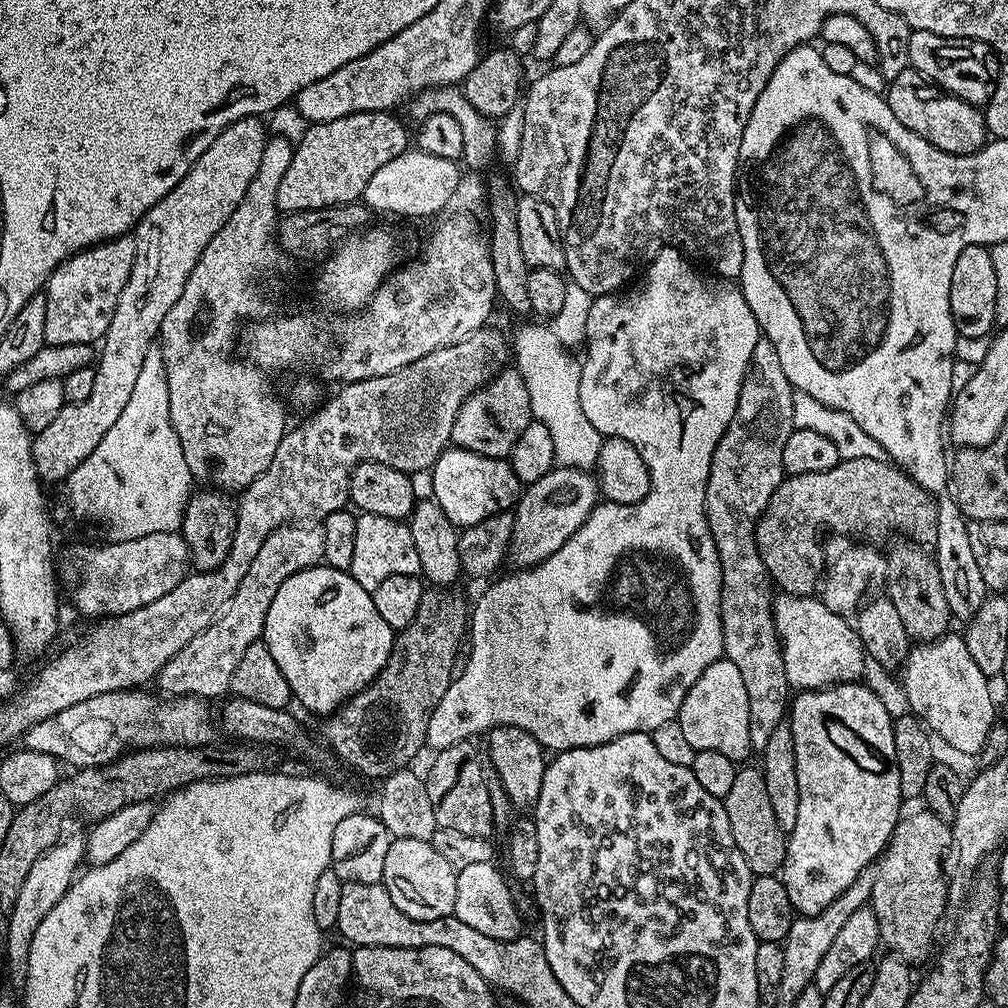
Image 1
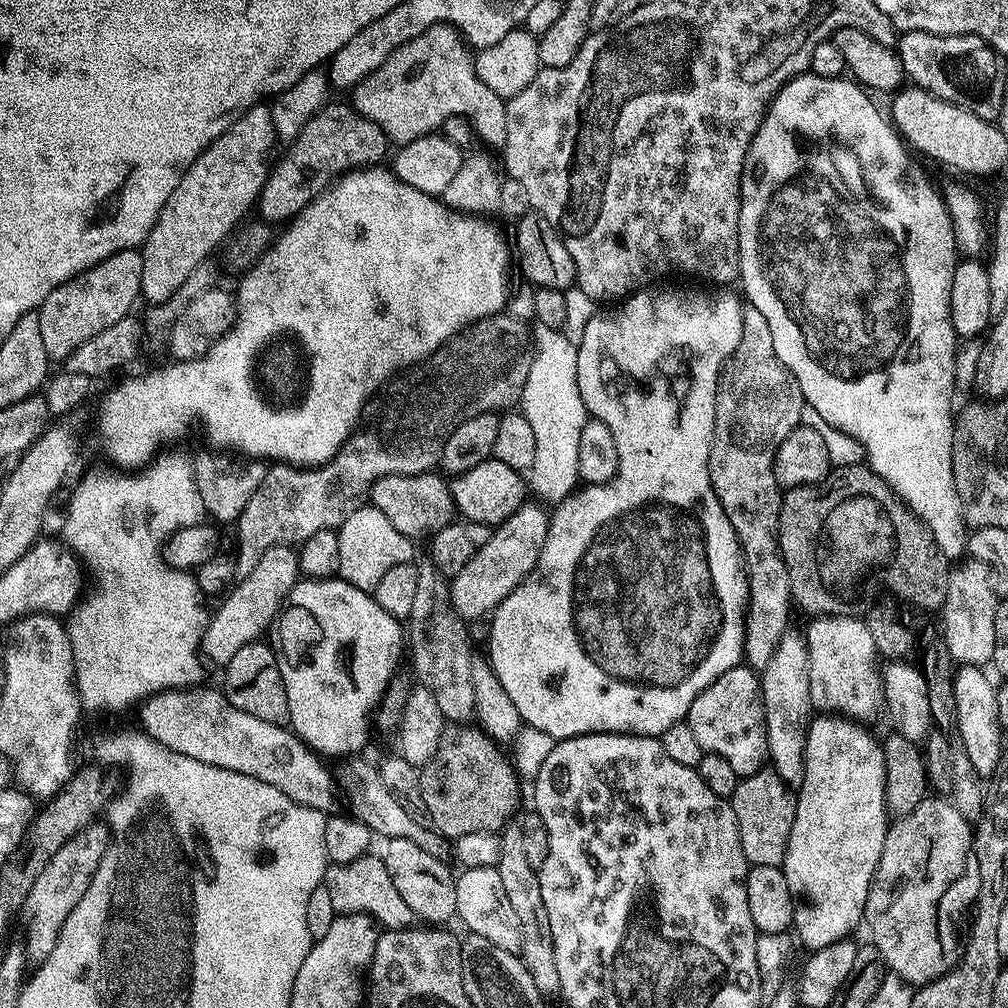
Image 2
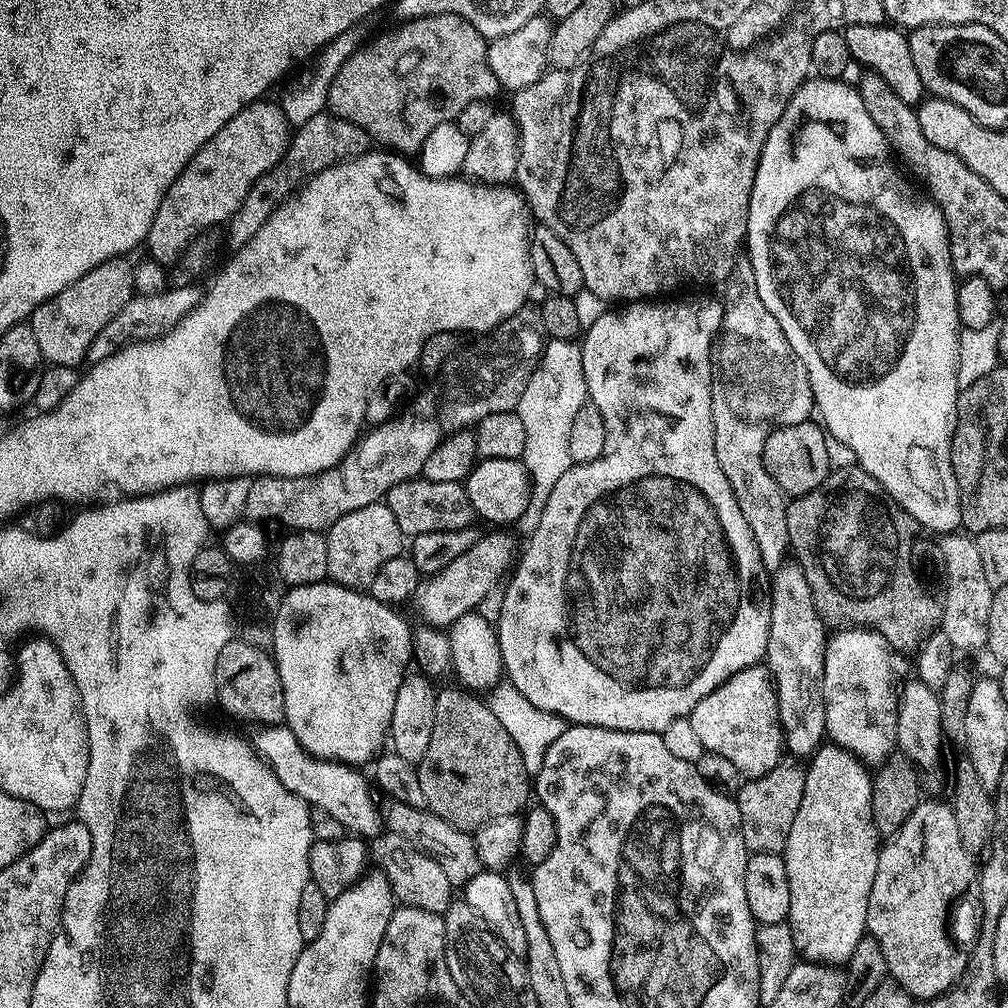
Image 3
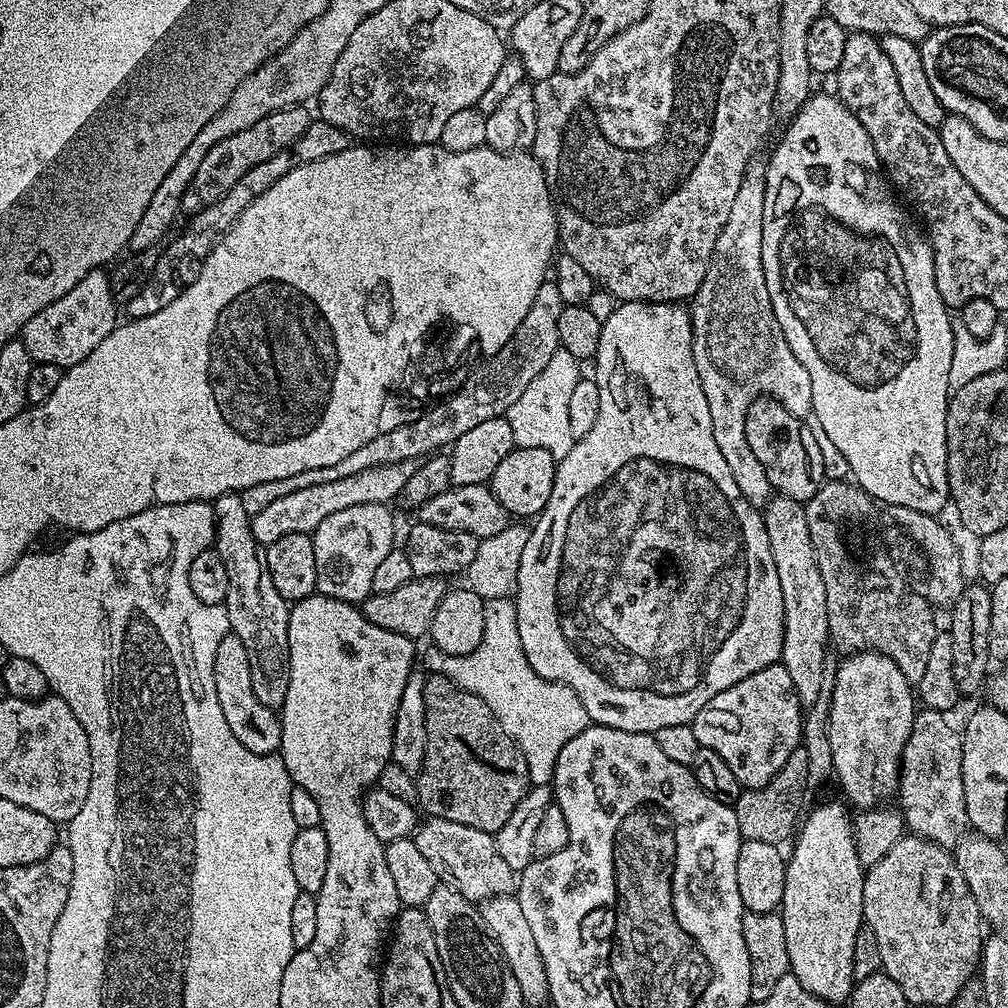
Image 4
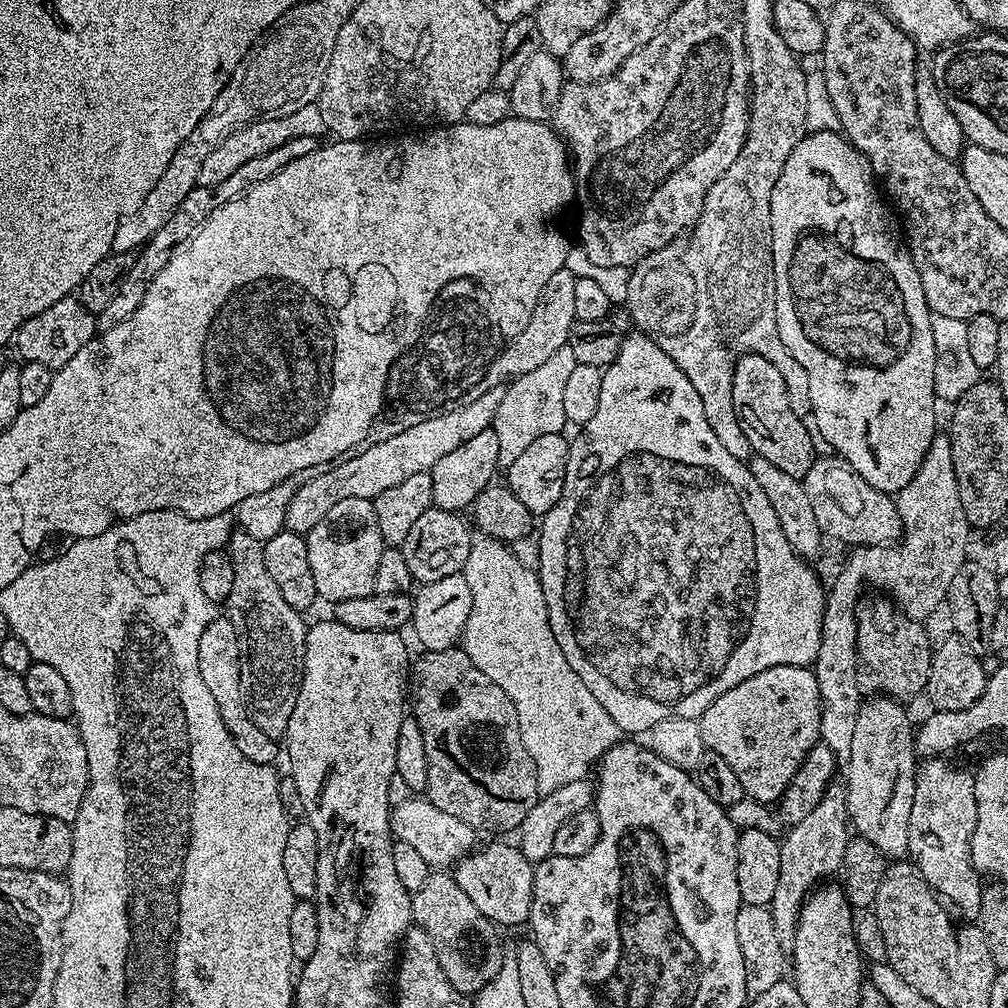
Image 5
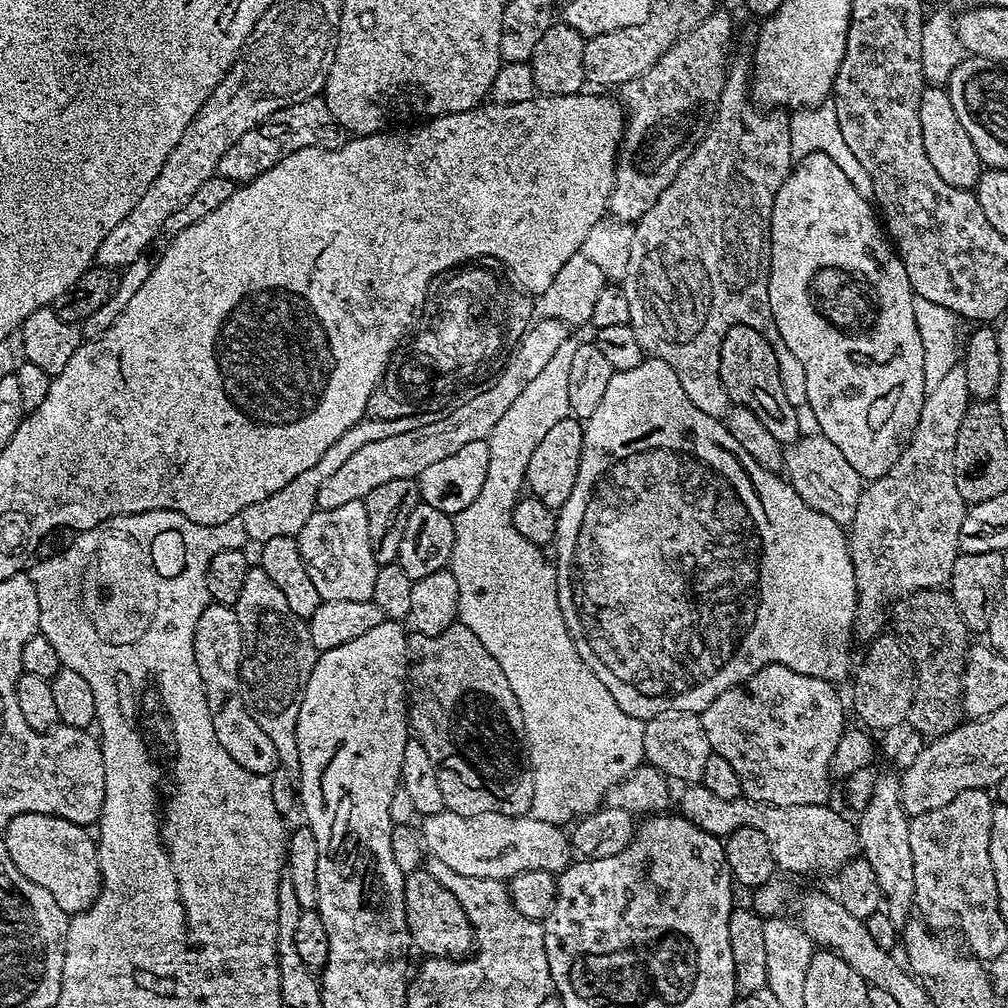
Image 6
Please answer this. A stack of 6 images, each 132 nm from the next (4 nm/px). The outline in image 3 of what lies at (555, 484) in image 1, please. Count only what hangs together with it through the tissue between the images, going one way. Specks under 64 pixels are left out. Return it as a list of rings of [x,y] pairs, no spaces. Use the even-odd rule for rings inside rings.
[[[492,530],[489,536],[481,535],[474,542],[474,546],[470,546],[466,554],[454,558],[450,566],[434,573],[433,576],[421,579],[410,604],[411,607],[416,607],[417,614],[424,619],[421,621],[427,627],[447,630],[462,614],[477,611],[481,607],[479,604],[491,594],[492,587],[500,580],[500,575],[509,571],[514,560],[512,540],[504,532],[507,531]]]

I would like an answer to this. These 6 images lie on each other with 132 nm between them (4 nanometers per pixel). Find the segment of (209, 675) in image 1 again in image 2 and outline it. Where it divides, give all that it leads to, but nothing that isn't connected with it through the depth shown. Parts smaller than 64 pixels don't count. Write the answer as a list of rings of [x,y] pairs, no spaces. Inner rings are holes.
[[[275,544],[273,548],[267,548],[262,558],[258,558],[254,570],[239,577],[223,597],[225,600],[221,602],[220,609],[211,613],[204,630],[204,637],[200,639],[203,659],[213,660],[217,666],[223,666],[230,662],[230,658],[234,658],[234,654],[242,646],[259,641],[263,637],[260,635],[263,632],[265,635],[271,629],[288,596],[288,591],[298,583],[300,575],[300,561],[295,547]]]

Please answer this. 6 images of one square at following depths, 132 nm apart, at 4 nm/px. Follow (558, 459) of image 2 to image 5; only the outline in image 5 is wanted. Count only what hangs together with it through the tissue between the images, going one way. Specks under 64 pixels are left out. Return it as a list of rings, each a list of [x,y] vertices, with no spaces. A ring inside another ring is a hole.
[[[557,354],[554,358],[542,362],[542,366],[530,370],[530,374],[517,376],[504,388],[504,397],[492,419],[492,429],[498,434],[498,458],[501,469],[507,470],[514,458],[518,458],[518,454],[522,454],[522,450],[526,450],[530,442],[542,438],[542,434],[565,431],[562,393],[576,364],[572,355]]]

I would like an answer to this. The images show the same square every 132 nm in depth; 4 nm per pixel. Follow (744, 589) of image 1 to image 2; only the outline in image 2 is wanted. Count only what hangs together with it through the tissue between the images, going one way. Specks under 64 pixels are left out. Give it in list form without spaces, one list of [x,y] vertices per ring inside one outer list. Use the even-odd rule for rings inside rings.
[[[751,306],[744,309],[742,338],[734,354],[724,363],[718,382],[716,395],[716,413],[714,414],[714,434],[710,450],[710,480],[722,510],[730,518],[744,558],[744,570],[748,573],[748,606],[746,609],[746,627],[744,629],[744,660],[747,667],[763,670],[772,661],[774,650],[786,631],[788,604],[792,591],[788,585],[788,575],[784,559],[780,556],[780,546],[776,543],[776,524],[780,520],[780,501],[782,489],[774,478],[774,458],[780,443],[790,434],[790,430],[799,428],[800,415],[806,407],[806,401],[794,374],[787,368],[775,350],[774,338],[766,318],[758,309]]]

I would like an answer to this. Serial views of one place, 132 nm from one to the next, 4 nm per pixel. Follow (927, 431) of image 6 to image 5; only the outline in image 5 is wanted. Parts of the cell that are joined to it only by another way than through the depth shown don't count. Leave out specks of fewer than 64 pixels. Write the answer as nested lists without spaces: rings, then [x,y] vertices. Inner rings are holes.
[[[937,434],[933,438],[914,478],[910,478],[902,491],[895,493],[894,499],[900,515],[902,539],[891,546],[853,547],[844,569],[826,592],[814,671],[820,695],[820,740],[830,746],[840,766],[847,765],[850,758],[850,742],[854,742],[854,726],[858,723],[862,703],[856,669],[856,621],[864,587],[870,584],[882,588],[911,620],[924,622],[939,604],[941,607],[947,601],[955,574],[970,556],[970,525],[962,510],[962,498],[958,498],[951,435]]]

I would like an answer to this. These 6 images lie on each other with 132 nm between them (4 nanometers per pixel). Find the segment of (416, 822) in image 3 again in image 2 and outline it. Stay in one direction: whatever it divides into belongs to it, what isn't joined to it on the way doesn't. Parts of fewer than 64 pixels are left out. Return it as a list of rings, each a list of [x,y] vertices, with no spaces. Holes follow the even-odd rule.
[[[348,758],[344,765],[338,768],[338,788],[348,799],[348,804],[353,808],[354,816],[367,826],[372,834],[384,836],[388,840],[394,838],[406,838],[414,842],[416,846],[422,846],[426,854],[434,854],[434,858],[447,861],[450,856],[450,844],[445,837],[441,836],[435,828],[427,823],[419,824],[419,819],[414,818],[413,813],[408,811],[390,790],[386,790],[386,782],[382,782],[379,767],[368,760],[356,760],[360,758]]]

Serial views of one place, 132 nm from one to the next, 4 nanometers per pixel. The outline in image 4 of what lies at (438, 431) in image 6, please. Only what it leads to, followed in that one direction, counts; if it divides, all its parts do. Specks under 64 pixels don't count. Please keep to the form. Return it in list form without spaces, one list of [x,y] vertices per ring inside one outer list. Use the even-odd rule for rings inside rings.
[[[415,459],[400,460],[397,464],[391,464],[391,462],[375,464],[374,467],[362,470],[350,478],[338,478],[338,482],[322,482],[318,486],[306,486],[303,490],[294,490],[282,498],[274,498],[274,502],[270,502],[270,506],[266,506],[266,510],[258,510],[258,514],[252,517],[254,538],[258,538],[260,544],[267,546],[278,542],[278,538],[286,538],[286,534],[311,534],[315,532],[318,522],[322,522],[322,518],[330,518],[330,514],[338,514],[338,510],[346,510],[346,506],[354,506],[355,504],[391,505],[392,499],[395,496],[397,499],[403,493],[406,481],[410,479],[410,474],[414,474],[416,466],[417,461]]]

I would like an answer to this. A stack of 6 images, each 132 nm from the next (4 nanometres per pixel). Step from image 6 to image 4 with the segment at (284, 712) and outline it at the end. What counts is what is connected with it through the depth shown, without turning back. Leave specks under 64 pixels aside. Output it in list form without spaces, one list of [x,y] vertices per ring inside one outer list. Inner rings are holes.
[[[227,492],[214,502],[216,509],[216,538],[214,547],[226,562],[228,593],[224,608],[230,618],[231,635],[237,636],[246,646],[250,657],[250,678],[254,682],[254,694],[267,708],[277,710],[286,702],[286,690],[290,686],[290,642],[288,641],[289,601],[274,590],[270,570],[266,566],[265,545],[254,538],[252,517],[246,514],[238,492]]]

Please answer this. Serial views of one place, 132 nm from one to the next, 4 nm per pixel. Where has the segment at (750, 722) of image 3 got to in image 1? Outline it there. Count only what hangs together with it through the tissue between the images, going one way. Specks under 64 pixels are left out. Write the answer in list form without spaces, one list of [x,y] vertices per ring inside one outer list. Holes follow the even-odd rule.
[[[726,658],[716,660],[710,666],[706,666],[706,670],[702,670],[698,682],[690,686],[682,702],[678,719],[684,737],[688,739],[690,746],[696,748],[697,752],[718,750],[718,754],[726,754],[726,758],[737,762],[744,762],[743,760],[748,755],[753,755],[754,749],[750,742],[750,698],[746,698],[746,686],[742,682],[742,673],[738,671],[738,666],[734,666],[734,662]]]

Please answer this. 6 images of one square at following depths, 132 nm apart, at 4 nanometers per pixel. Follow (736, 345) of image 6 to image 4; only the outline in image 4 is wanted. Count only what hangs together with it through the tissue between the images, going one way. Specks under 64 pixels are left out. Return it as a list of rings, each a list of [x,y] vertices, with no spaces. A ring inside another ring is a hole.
[[[770,396],[753,400],[744,419],[744,437],[754,450],[754,458],[762,462],[766,478],[779,495],[789,496],[801,502],[814,498],[825,479],[822,450],[814,442],[814,434],[801,417],[792,416],[786,406]]]

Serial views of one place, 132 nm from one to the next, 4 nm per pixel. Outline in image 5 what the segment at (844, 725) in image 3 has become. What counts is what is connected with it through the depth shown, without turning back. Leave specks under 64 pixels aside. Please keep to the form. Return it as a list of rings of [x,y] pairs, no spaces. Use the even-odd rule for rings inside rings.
[[[883,694],[865,699],[860,706],[858,723],[854,726],[854,742],[850,742],[850,758],[846,765],[848,777],[848,818],[855,835],[865,836],[885,858],[909,855],[910,806],[914,802],[918,757],[914,743],[914,720],[908,717],[903,703]]]

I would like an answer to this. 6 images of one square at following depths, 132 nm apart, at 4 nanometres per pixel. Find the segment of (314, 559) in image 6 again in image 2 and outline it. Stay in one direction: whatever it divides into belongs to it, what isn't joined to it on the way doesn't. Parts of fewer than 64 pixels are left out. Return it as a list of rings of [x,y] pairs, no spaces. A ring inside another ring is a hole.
[[[361,506],[353,510],[339,526],[338,538],[339,579],[369,594],[375,593],[379,580],[394,564],[407,564],[413,559],[413,537],[402,534],[382,510]]]

